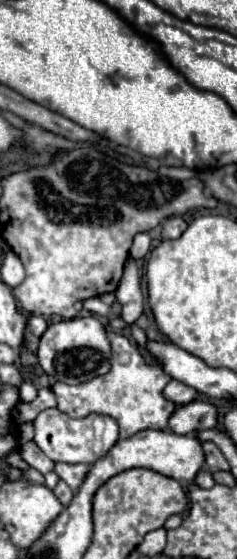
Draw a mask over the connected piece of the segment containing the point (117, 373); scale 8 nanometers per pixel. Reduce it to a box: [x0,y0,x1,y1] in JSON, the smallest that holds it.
[52,331,176,439]

